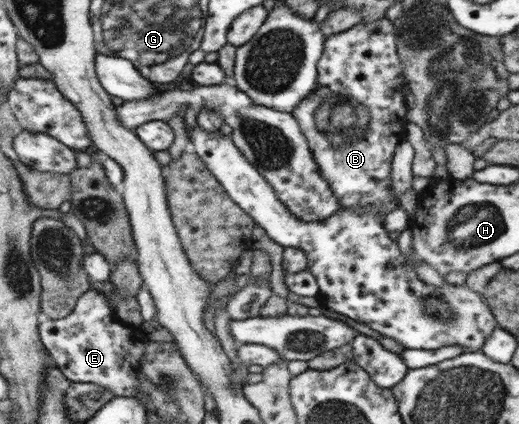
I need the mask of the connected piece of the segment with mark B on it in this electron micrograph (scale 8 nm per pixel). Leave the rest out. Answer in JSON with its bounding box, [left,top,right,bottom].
[292,18,410,215]

